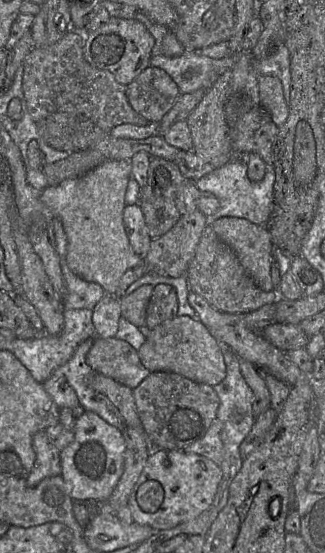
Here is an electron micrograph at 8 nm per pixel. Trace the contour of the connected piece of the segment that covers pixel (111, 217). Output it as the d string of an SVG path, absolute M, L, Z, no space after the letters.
M105 161L78 178L48 186L41 197L63 224L70 270L85 281L98 283L110 296L116 295L120 279L127 270L145 262L133 251L123 221L131 172L131 161Z

